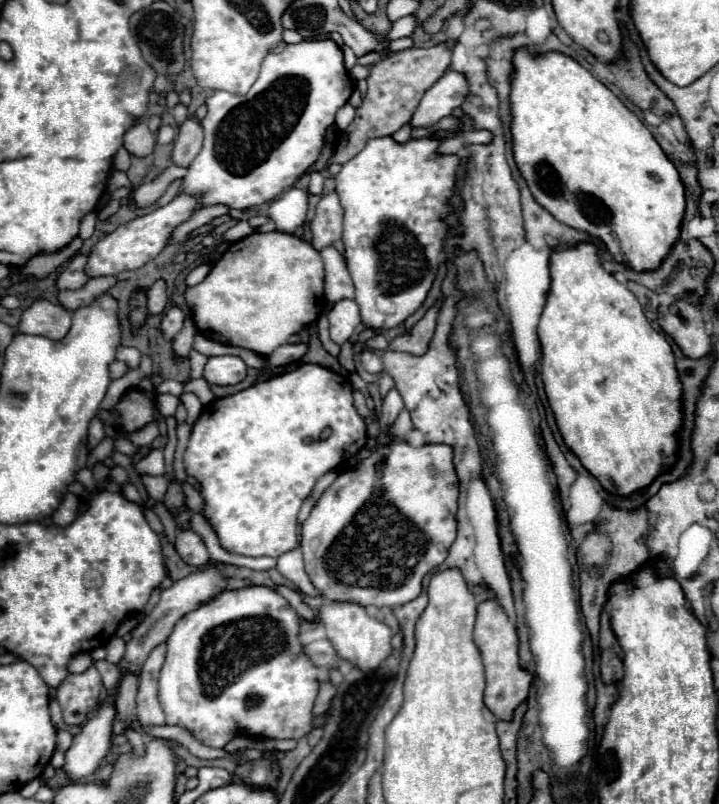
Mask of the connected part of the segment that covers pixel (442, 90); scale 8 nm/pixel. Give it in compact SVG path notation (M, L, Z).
M446 71L422 97L418 103L410 127L420 129L420 127L432 127L436 125L442 117L448 117L456 107L462 105L462 99L468 95L468 83L462 73L456 71Z

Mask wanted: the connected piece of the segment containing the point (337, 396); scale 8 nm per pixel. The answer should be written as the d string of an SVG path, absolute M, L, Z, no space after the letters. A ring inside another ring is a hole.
M306 363L296 371L206 405L192 427L184 465L186 473L200 485L200 495L204 499L202 515L228 553L280 557L298 547L298 511L302 501L312 493L316 481L340 463L352 459L366 441L366 421L354 409L350 381L322 365Z

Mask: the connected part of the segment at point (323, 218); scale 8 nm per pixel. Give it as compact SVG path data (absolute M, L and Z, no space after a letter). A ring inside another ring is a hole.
M328 193L320 199L316 205L316 213L310 221L312 231L312 245L320 251L324 247L336 247L340 253L344 253L342 245L342 217L344 209L340 205L340 199L336 193Z

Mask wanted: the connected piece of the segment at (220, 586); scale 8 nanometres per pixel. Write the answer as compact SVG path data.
M206 565L204 569L186 575L184 579L176 581L172 587L168 587L166 591L162 591L162 597L160 597L158 605L154 607L154 611L150 613L150 617L146 617L146 619L134 629L132 639L128 641L128 647L126 647L126 655L124 655L124 659L118 663L120 671L122 671L122 667L126 667L126 663L134 663L134 667L138 667L138 671L140 671L140 667L142 667L142 663L146 661L146 657L150 655L150 651L152 651L156 645L160 645L160 643L164 643L164 641L168 639L170 631L174 629L174 625L176 625L176 621L178 621L180 617L184 617L186 613L198 609L200 605L208 603L210 599L218 597L222 591L224 591L224 575L222 575L222 571L220 571L218 565Z

